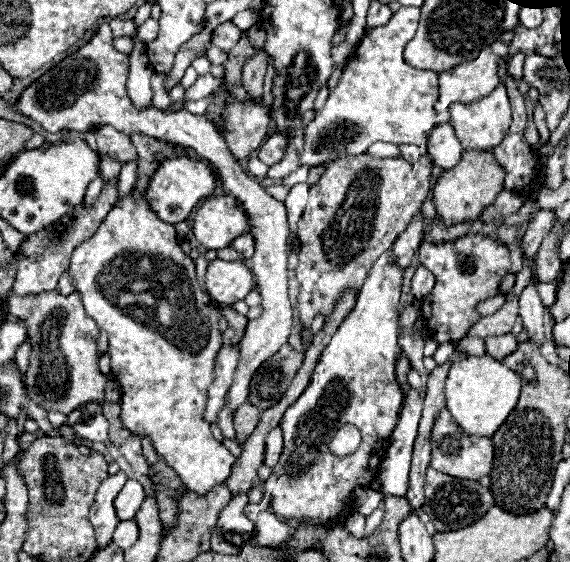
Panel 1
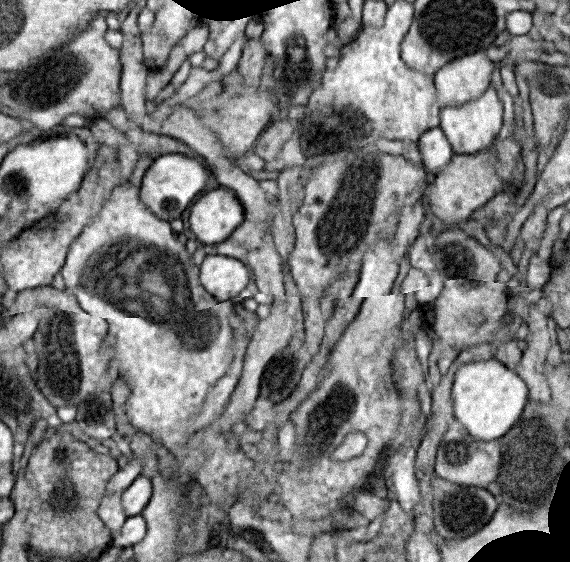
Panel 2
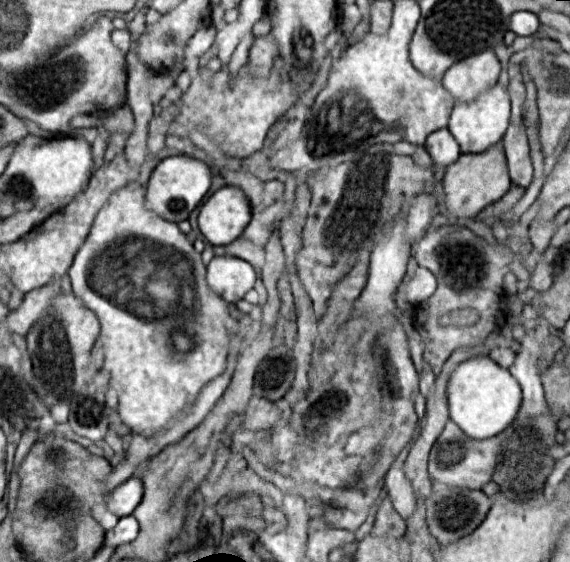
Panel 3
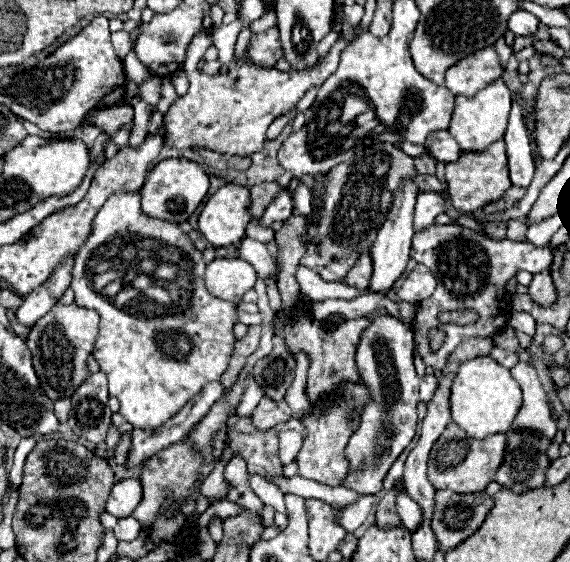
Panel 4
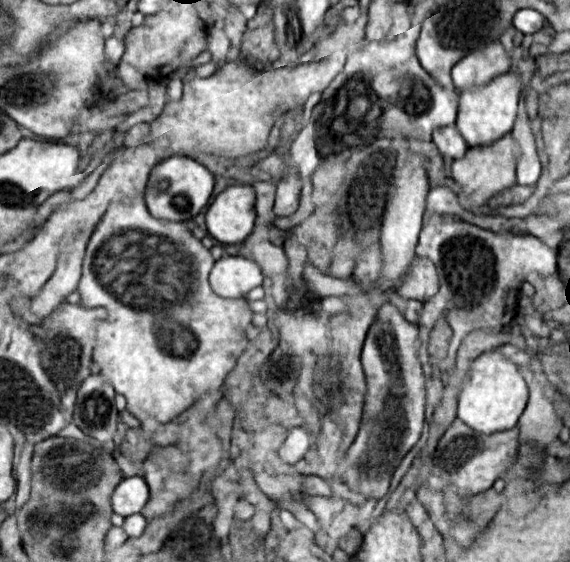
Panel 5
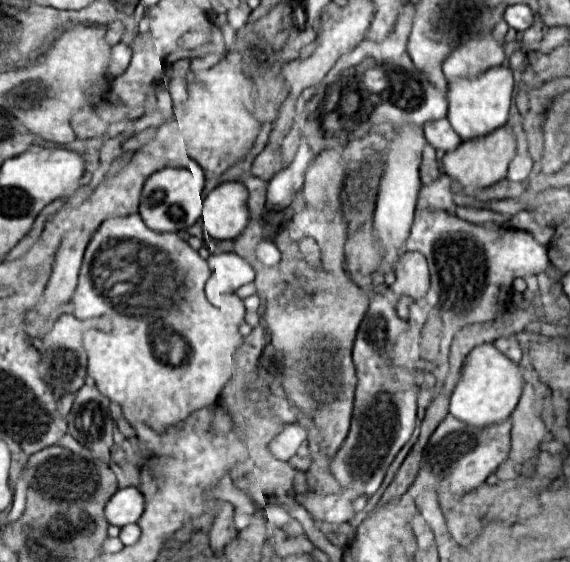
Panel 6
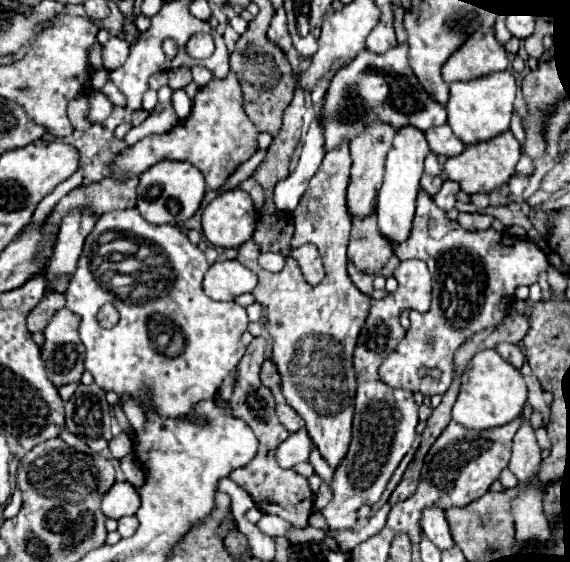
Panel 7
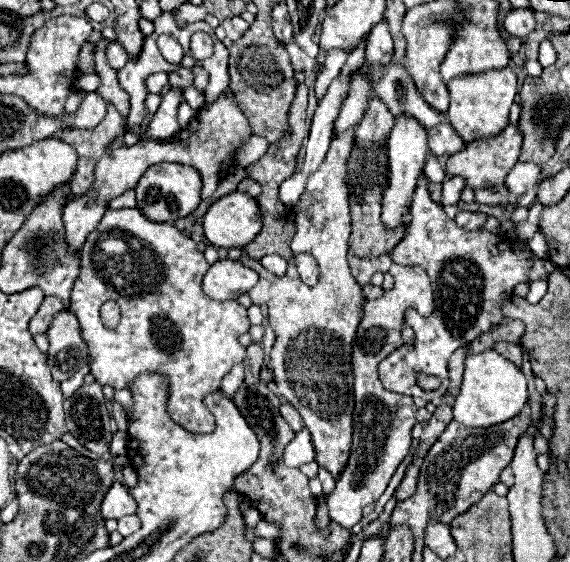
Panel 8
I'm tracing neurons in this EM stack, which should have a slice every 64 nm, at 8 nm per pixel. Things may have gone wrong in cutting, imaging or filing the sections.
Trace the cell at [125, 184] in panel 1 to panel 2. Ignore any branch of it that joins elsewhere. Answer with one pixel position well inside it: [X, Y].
[128, 156]

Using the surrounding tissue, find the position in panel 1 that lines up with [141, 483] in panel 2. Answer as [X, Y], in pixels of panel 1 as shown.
[132, 488]

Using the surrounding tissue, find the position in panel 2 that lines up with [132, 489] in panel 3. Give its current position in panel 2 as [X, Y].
[139, 489]

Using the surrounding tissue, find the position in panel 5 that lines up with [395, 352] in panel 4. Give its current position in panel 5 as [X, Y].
[401, 349]

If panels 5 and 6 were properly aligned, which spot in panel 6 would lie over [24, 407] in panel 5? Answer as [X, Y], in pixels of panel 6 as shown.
[20, 417]

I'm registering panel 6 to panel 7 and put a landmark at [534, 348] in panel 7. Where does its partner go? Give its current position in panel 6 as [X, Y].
[532, 341]

